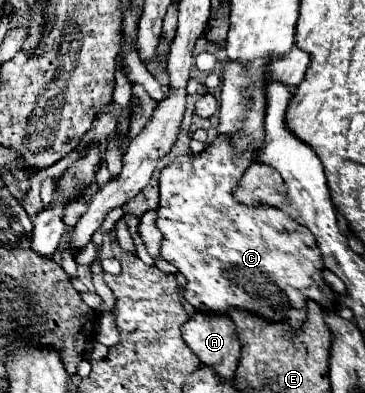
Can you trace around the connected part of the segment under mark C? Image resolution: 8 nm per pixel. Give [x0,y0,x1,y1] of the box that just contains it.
[156,136,340,330]

